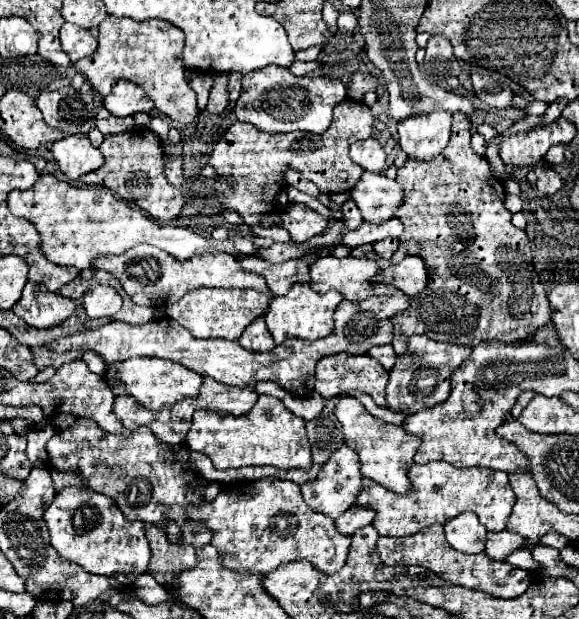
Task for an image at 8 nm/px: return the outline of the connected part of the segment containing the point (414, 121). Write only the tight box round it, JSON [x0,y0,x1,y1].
[398,107,452,159]

